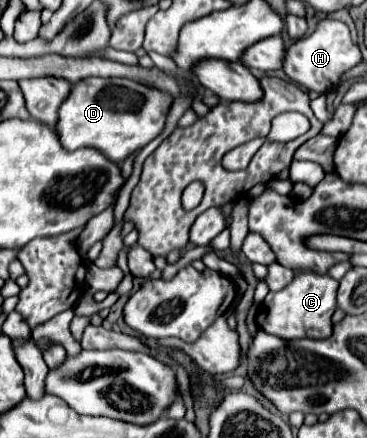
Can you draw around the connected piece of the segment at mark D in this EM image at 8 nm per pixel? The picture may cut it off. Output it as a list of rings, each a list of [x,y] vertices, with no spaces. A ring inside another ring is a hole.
[[[86,77],[72,85],[54,125],[60,145],[66,151],[80,147],[98,149],[114,163],[122,163],[130,153],[148,145],[164,129],[172,97],[158,89],[148,89],[124,77]]]

